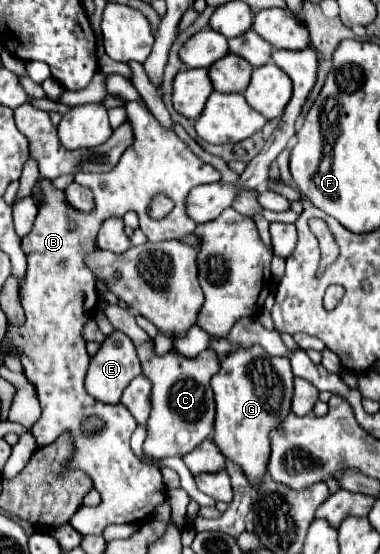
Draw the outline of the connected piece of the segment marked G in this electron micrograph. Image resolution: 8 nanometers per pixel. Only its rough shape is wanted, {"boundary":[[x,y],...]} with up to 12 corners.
{"boundary":[[261,346],[211,378],[213,442],[251,482],[291,412],[293,372]]}

